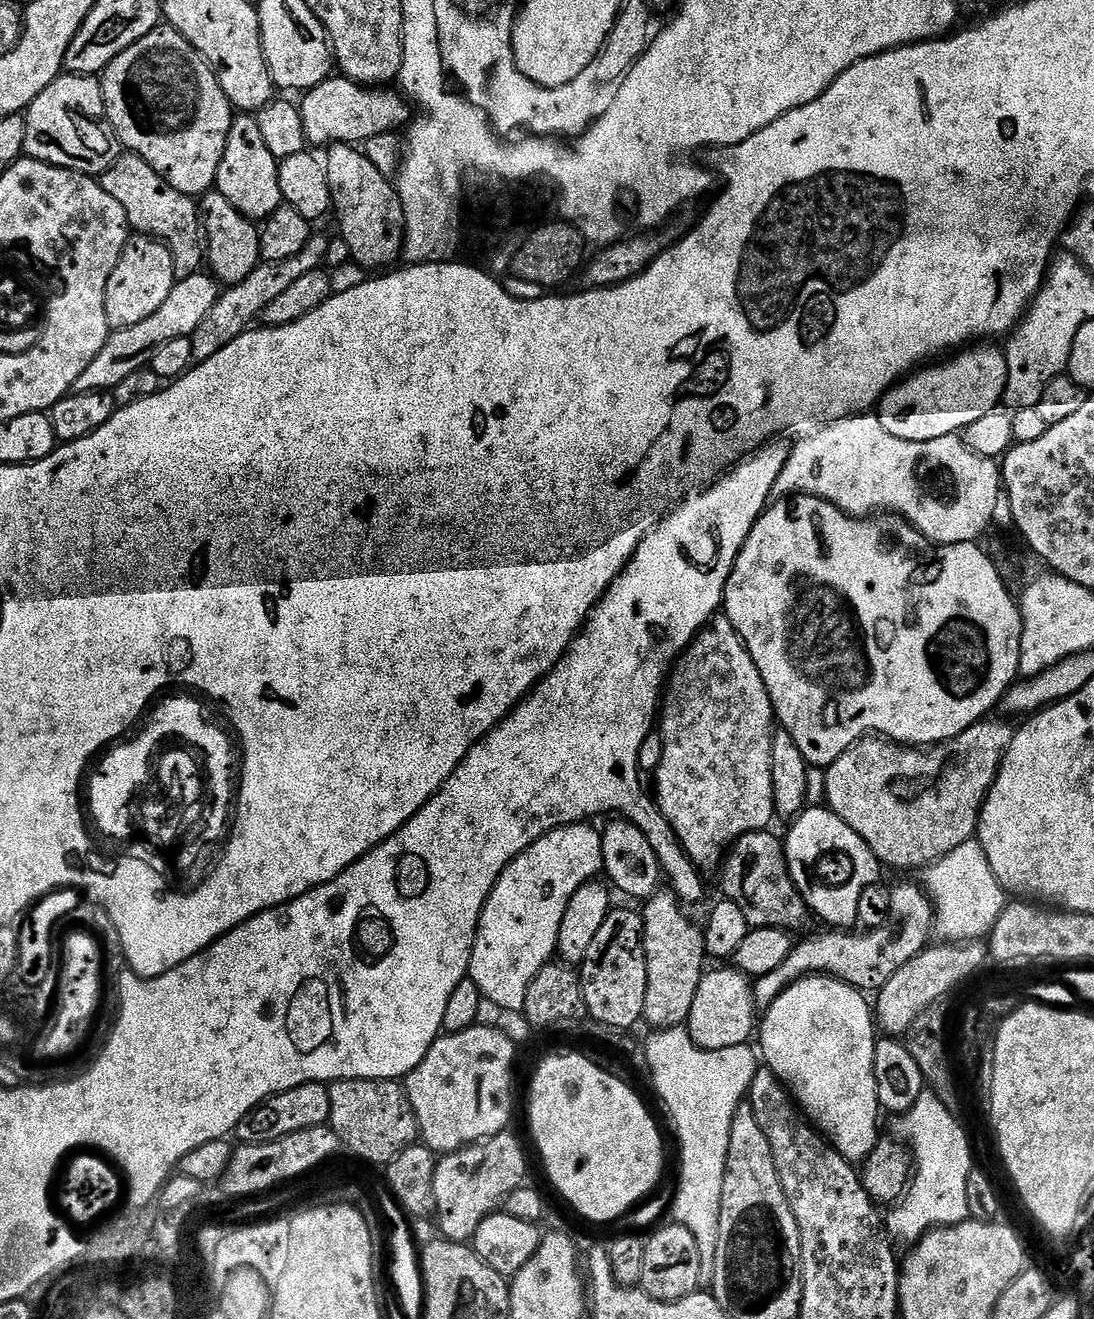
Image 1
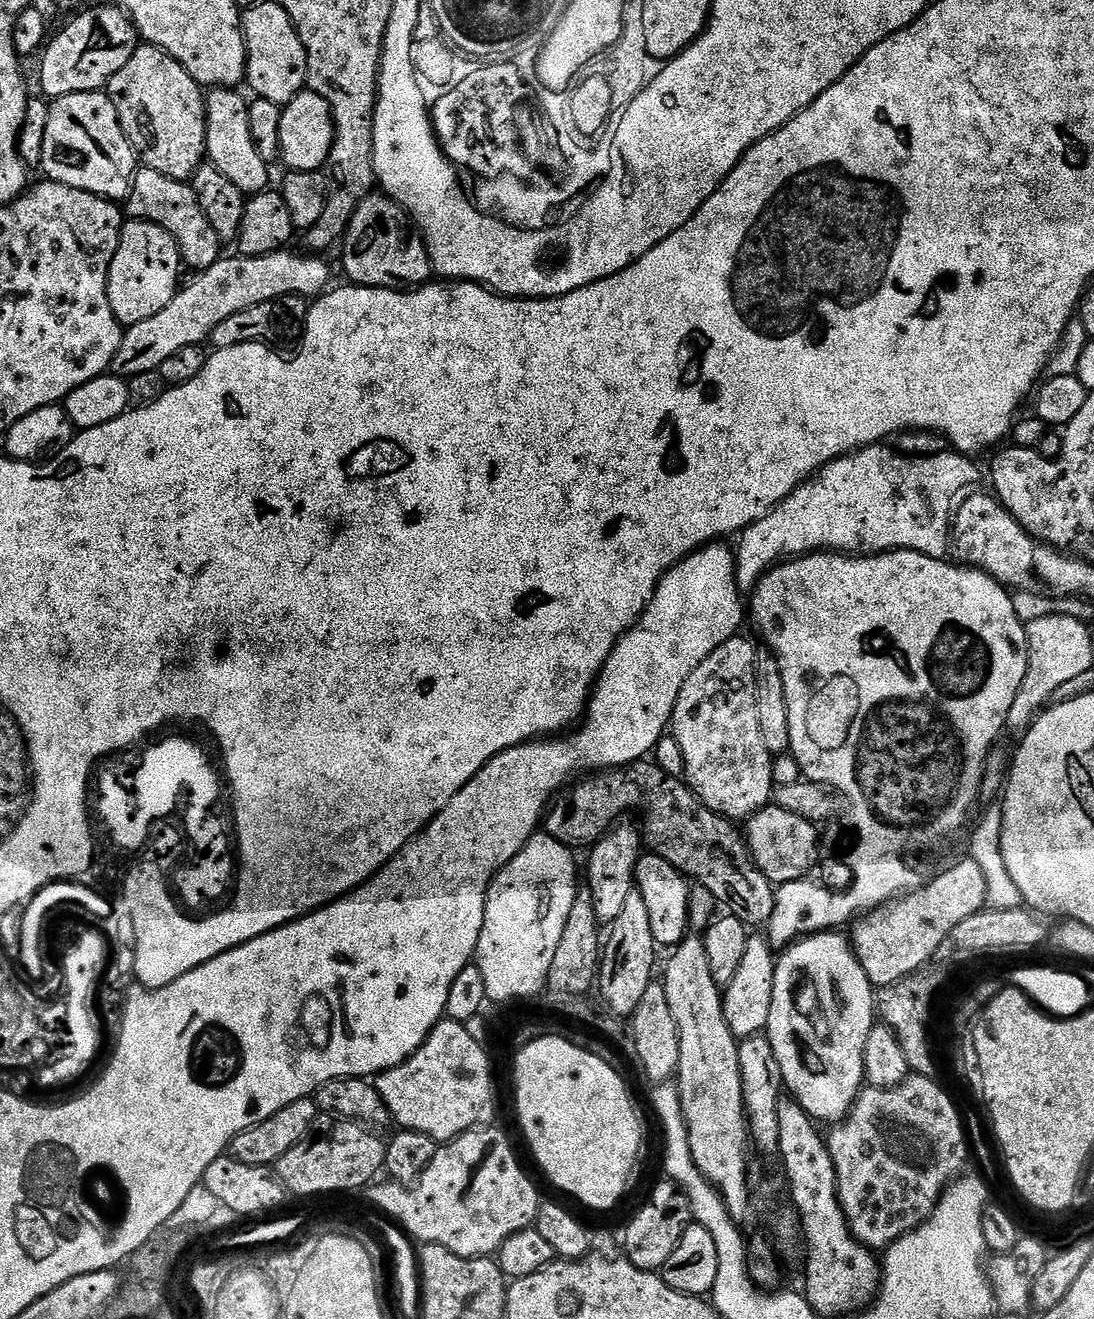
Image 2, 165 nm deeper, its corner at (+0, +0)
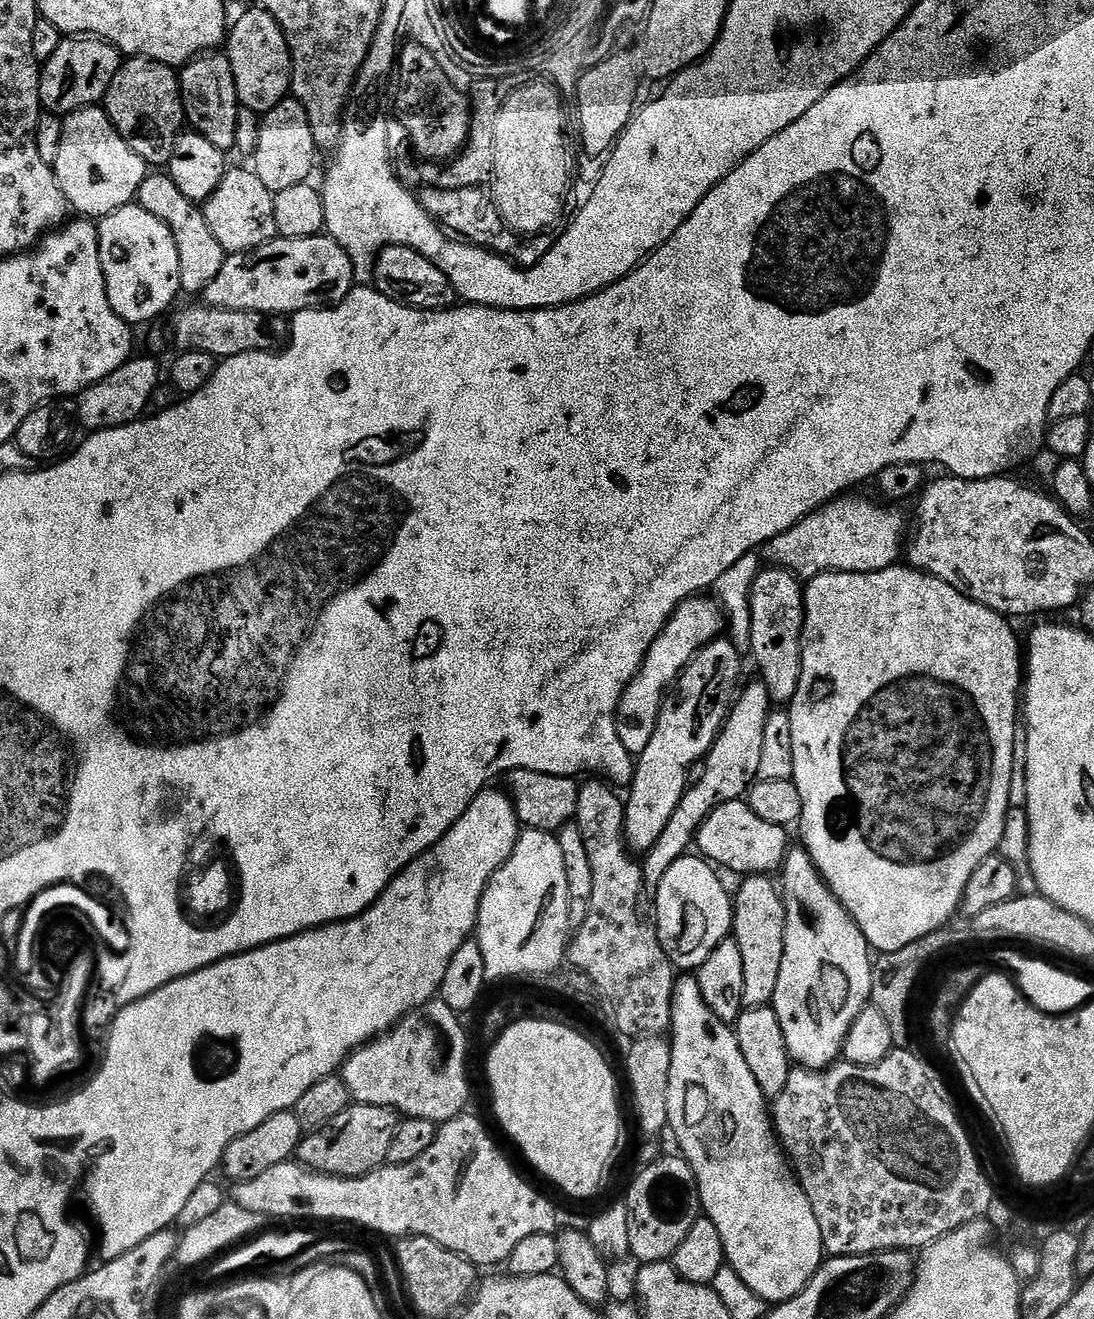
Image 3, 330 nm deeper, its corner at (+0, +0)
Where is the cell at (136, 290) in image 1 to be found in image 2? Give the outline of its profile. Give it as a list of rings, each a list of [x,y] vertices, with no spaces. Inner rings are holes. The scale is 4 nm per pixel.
[[[129,219],[108,271],[108,297],[114,318],[121,326],[127,326],[146,322],[146,318],[154,318],[154,314],[166,310],[181,287],[180,272],[180,249],[174,237],[148,220]]]

